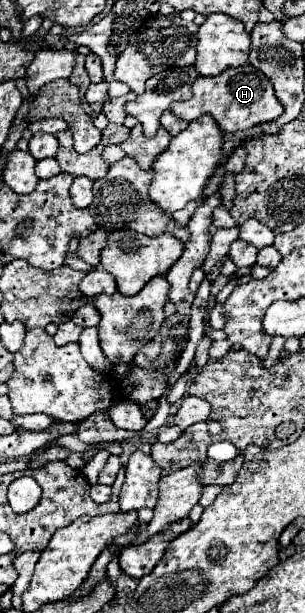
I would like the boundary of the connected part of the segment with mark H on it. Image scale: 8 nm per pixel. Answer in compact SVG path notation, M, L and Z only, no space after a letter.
M252 65L228 67L224 73L214 75L214 77L198 77L192 85L192 93L194 95L190 101L172 103L170 111L186 121L198 119L202 113L208 113L216 119L216 123L220 125L224 133L238 133L238 131L250 129L252 125L274 121L284 111L280 101L276 101L272 83L264 77L264 73L260 73Z

